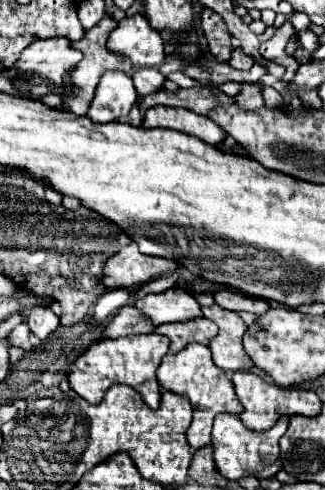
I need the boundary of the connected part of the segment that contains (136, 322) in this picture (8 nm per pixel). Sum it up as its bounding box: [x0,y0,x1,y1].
[103,305,153,339]

